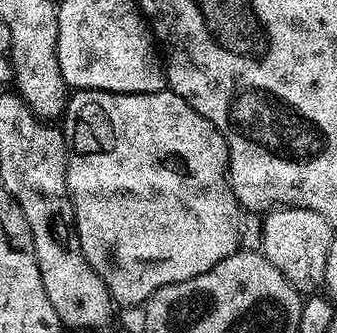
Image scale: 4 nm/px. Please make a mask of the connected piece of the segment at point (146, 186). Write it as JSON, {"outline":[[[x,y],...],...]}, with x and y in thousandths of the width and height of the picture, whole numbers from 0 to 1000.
{"outline":[[[234,267],[199,300],[199,330],[181,348],[181,390],[187,414],[199,423],[199,565],[223,631],[228,712],[240,724],[240,748],[264,796],[276,796],[276,808],[312,844],[332,901],[353,922],[409,922],[433,913],[436,895],[466,880],[466,868],[490,856],[513,856],[525,844],[561,844],[561,832],[585,832],[632,808],[644,784],[668,784],[668,772],[712,751],[715,625],[697,598],[697,583],[685,574],[674,417],[534,285],[516,285],[501,267],[427,285]]]}

